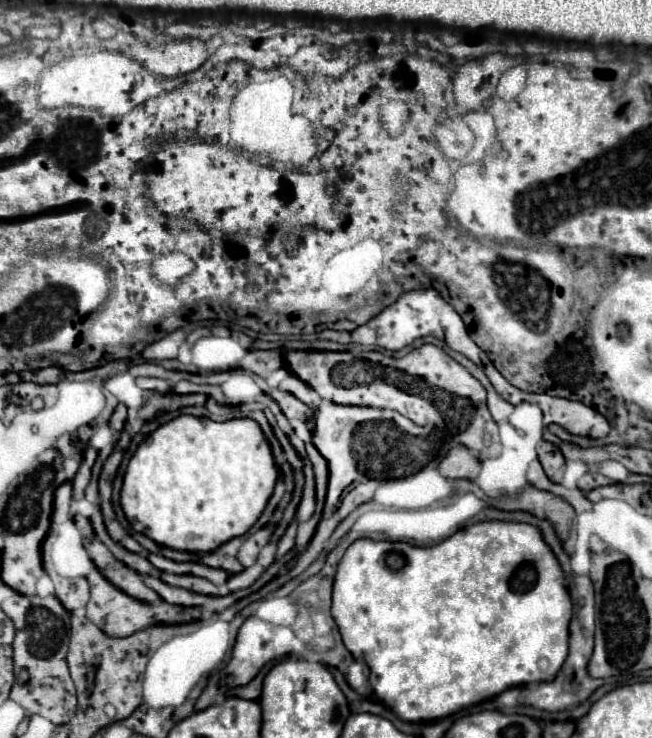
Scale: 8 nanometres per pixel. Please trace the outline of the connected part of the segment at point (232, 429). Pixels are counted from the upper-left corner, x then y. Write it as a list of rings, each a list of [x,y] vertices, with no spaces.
[[[178,416],[154,430],[130,458],[120,504],[132,528],[156,544],[184,552],[212,552],[224,542],[246,534],[256,524],[276,480],[278,466],[258,422],[250,418],[214,422],[210,418]]]

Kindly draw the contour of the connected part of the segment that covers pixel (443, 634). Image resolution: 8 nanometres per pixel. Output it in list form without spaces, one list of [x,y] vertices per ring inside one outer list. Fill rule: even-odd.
[[[490,520],[490,522],[476,522],[466,528],[460,528],[450,538],[434,544],[434,546],[412,546],[408,542],[376,542],[370,538],[360,538],[348,546],[344,552],[338,572],[334,578],[334,594],[332,594],[332,616],[340,628],[344,646],[352,652],[352,656],[360,662],[364,662],[370,668],[370,686],[374,688],[376,696],[390,706],[400,720],[406,722],[420,722],[420,720],[438,720],[452,716],[460,712],[462,708],[474,706],[482,700],[494,698],[500,692],[530,684],[530,682],[542,682],[542,680],[554,680],[558,674],[558,668],[562,668],[566,656],[568,656],[568,636],[570,636],[570,616],[572,616],[572,604],[570,594],[566,592],[564,584],[564,572],[560,568],[560,562],[556,560],[552,548],[544,542],[542,532],[524,522],[504,522],[504,520]],[[388,554],[402,554],[406,558],[406,564],[398,570],[390,568],[386,564]]]

